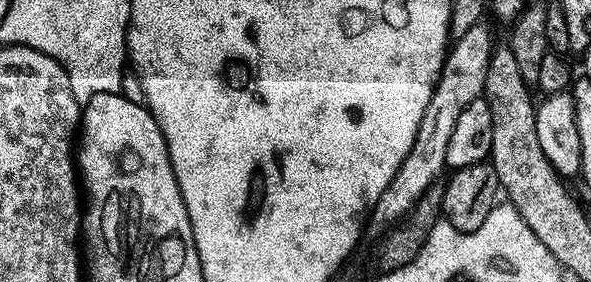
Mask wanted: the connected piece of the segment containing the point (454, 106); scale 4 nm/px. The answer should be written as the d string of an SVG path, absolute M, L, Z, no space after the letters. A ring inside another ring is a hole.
M481 24L470 28L466 36L455 39L454 45L449 49L448 61L444 63L444 70L440 74L440 83L436 85L436 91L430 102L430 108L426 110L426 116L422 120L422 128L418 132L418 140L414 142L414 148L410 156L406 158L406 164L398 172L390 184L390 188L380 197L370 214L371 225L391 228L399 226L412 209L426 196L426 192L437 185L445 177L448 165L446 164L446 152L450 149L450 139L454 136L454 127L458 125L462 112L474 104L474 100L485 97L484 89L486 80L490 76L492 64L492 34L487 30L487 25Z

